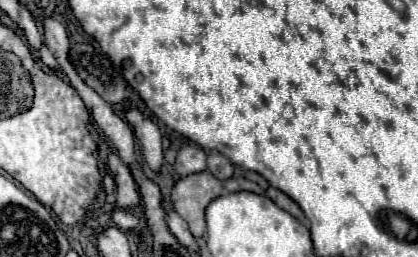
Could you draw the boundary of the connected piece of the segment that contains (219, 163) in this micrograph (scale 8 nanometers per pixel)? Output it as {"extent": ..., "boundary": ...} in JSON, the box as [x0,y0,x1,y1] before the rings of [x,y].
{"extent":[208,153,234,181],"boundary":[[[214,153],[214,155],[208,155],[208,171],[220,181],[226,181],[234,175],[234,165],[224,155]]]}

